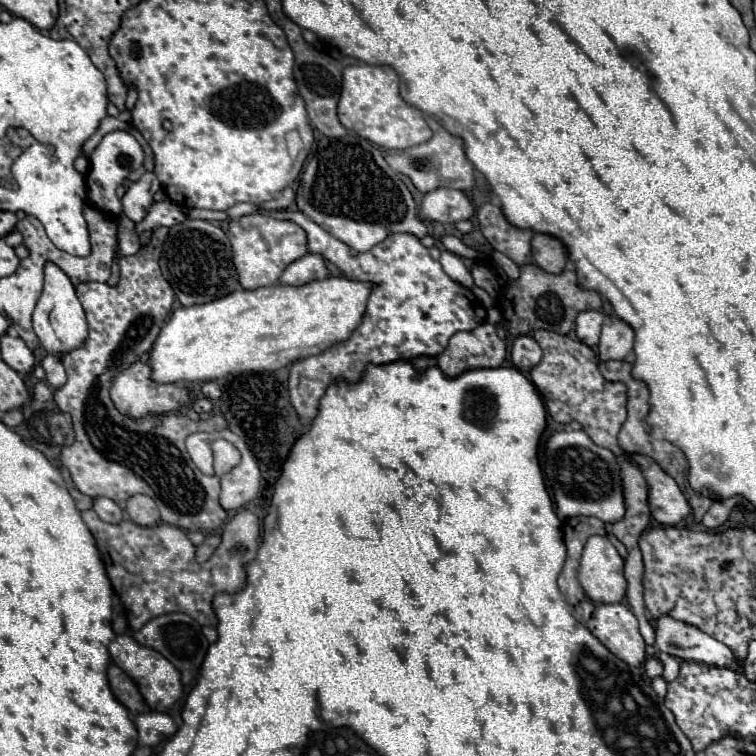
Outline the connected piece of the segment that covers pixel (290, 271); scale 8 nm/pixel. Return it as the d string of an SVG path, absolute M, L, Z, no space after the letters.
M307 253L301 259L293 261L281 275L281 283L287 285L303 285L315 279L327 279L329 277L329 269L325 265L325 259L321 255L315 253Z

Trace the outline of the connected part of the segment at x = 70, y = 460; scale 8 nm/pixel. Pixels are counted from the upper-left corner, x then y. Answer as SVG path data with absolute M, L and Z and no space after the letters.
M157 227L151 235L151 241L143 245L135 255L119 255L119 283L107 285L107 283L97 283L97 281L85 281L77 283L77 297L85 309L87 315L87 325L89 325L89 335L85 343L73 351L69 351L63 357L65 371L69 373L67 383L55 391L55 401L61 411L69 413L73 419L73 429L75 429L75 443L71 447L65 447L61 451L61 463L69 469L71 479L75 487L89 495L89 497L109 497L117 503L127 501L131 495L147 495L151 497L159 511L161 519L169 525L175 525L179 529L191 529L191 531L213 531L223 525L227 519L227 511L219 503L219 491L221 491L221 481L217 475L203 475L197 465L191 461L187 449L185 449L185 439L193 431L213 431L213 427L227 427L227 421L223 415L213 415L213 419L207 421L191 421L185 415L159 415L157 419L149 419L149 423L129 419L127 415L121 415L111 397L109 397L109 385L113 385L113 379L127 369L131 363L139 359L135 351L141 351L143 355L153 347L153 341L157 339L161 325L165 323L169 311L173 309L175 293L171 285L165 281L159 269L159 257L163 249L163 241L167 235L167 227Z

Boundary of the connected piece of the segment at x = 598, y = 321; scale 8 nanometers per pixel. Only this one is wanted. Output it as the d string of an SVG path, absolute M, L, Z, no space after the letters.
M585 309L577 315L577 321L575 321L575 333L577 337L589 345L589 347L595 347L599 343L599 335L601 335L601 325L603 325L603 319L605 315L601 311L595 311L595 309Z

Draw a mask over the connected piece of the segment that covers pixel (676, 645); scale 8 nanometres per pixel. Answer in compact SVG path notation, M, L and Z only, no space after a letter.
M661 615L653 623L653 627L655 627L655 647L667 655L715 667L729 667L735 661L733 651L725 643L713 639L711 635L703 633L701 629L685 621Z

